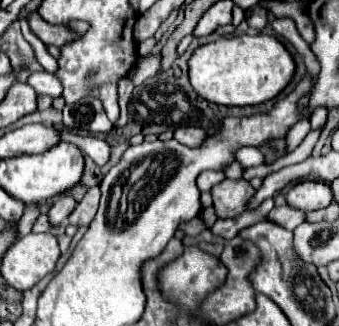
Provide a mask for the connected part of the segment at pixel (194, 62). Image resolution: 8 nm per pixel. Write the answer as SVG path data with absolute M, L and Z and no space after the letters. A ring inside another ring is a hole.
M242 34L198 46L190 56L188 74L194 90L208 102L224 106L256 106L284 90L294 74L294 60L274 36Z

